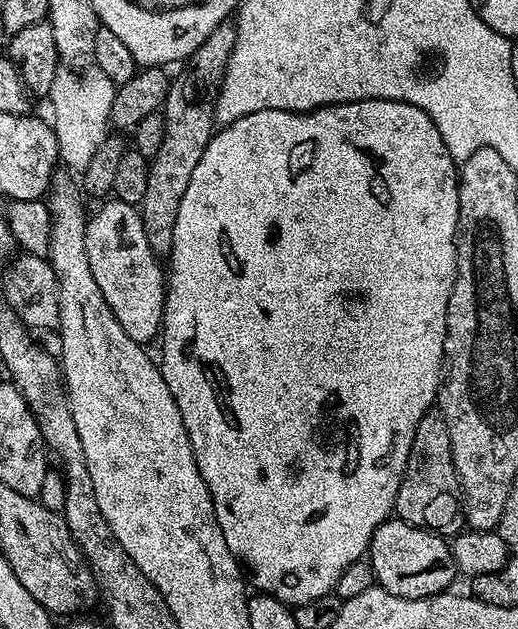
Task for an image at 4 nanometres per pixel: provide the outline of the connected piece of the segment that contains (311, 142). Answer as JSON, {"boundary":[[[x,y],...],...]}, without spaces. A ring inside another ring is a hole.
{"boundary":[[[364,99],[339,105],[325,105],[323,109],[313,109],[311,113],[289,113],[279,109],[256,111],[252,115],[244,115],[231,125],[223,125],[211,137],[208,147],[204,147],[204,155],[200,155],[200,163],[196,163],[196,171],[192,171],[192,179],[188,179],[188,191],[184,191],[184,199],[180,199],[180,211],[176,215],[176,231],[172,235],[172,247],[168,254],[168,280],[166,283],[166,306],[162,312],[162,357],[160,368],[164,375],[164,383],[168,383],[168,391],[172,391],[172,399],[176,399],[176,407],[180,407],[180,415],[184,419],[184,427],[188,431],[188,439],[192,443],[192,451],[196,455],[196,467],[200,467],[200,475],[212,495],[214,514],[218,520],[220,531],[224,535],[224,543],[228,543],[228,551],[237,557],[249,580],[254,580],[253,588],[259,593],[267,593],[287,607],[312,603],[312,599],[320,599],[326,593],[334,593],[336,583],[352,563],[363,560],[370,548],[372,535],[383,523],[391,520],[396,503],[396,491],[400,491],[400,479],[404,475],[404,467],[408,463],[408,451],[412,447],[412,439],[416,435],[416,423],[431,412],[438,396],[438,387],[442,384],[442,356],[444,355],[444,339],[446,338],[446,312],[448,299],[454,286],[454,276],[458,270],[458,175],[459,166],[452,159],[444,139],[440,139],[440,131],[436,131],[436,123],[428,119],[420,107],[412,107],[403,101],[388,99]]]}

